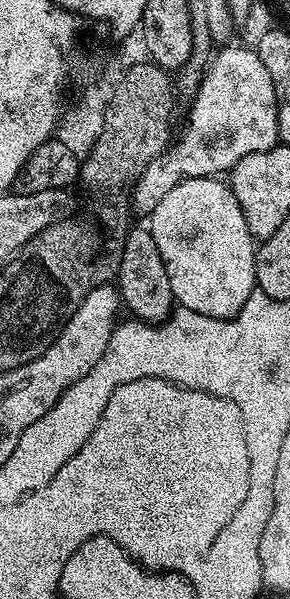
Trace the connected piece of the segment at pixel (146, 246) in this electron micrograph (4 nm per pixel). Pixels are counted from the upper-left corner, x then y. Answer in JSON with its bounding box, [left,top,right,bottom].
[114,228,174,323]

